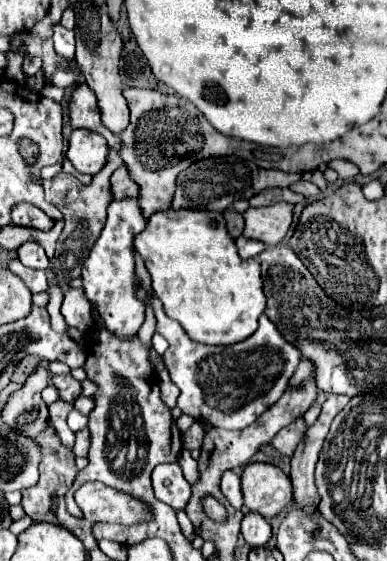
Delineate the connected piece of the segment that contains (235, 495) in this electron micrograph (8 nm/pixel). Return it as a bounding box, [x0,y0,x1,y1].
[222,470,244,510]

